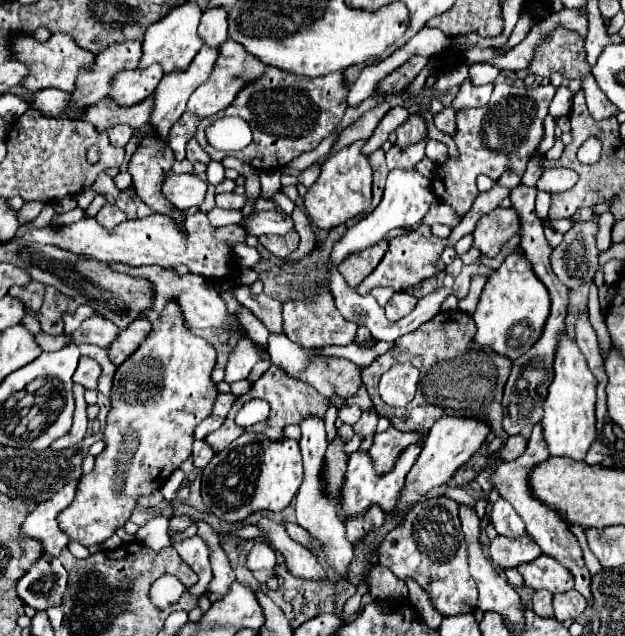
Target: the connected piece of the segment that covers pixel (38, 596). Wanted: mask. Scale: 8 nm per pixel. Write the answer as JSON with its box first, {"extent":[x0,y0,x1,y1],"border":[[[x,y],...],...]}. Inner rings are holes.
{"extent":[16,553,66,609],"border":[[[44,553],[18,581],[16,581],[16,593],[18,597],[38,609],[48,609],[52,605],[62,603],[62,595],[66,589],[66,569],[62,563]]]}

